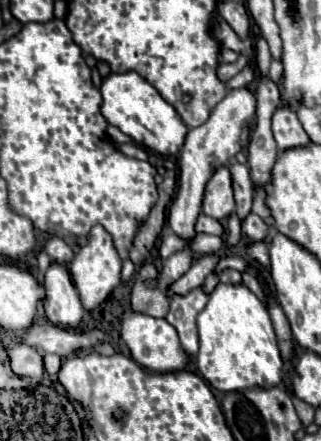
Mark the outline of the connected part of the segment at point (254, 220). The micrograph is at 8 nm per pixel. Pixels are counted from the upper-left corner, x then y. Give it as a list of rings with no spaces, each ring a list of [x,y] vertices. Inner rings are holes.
[[[249,212],[243,220],[241,220],[241,230],[243,234],[247,234],[249,240],[263,240],[263,242],[271,242],[271,230],[267,228],[267,224],[253,212]]]

